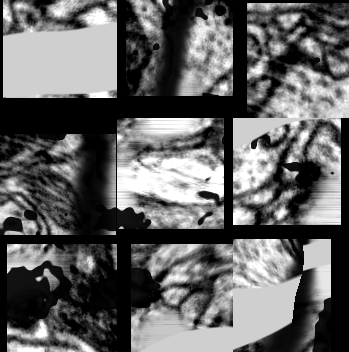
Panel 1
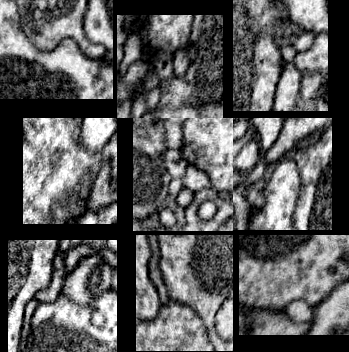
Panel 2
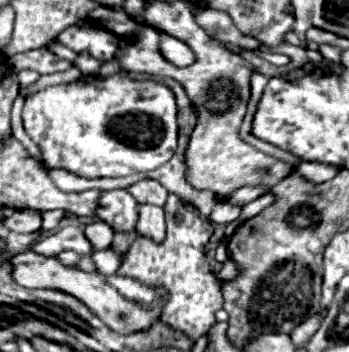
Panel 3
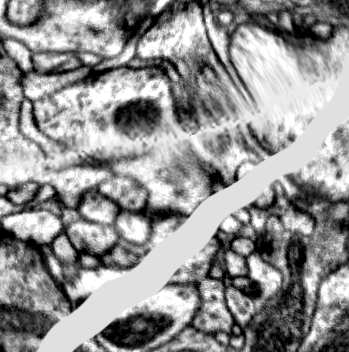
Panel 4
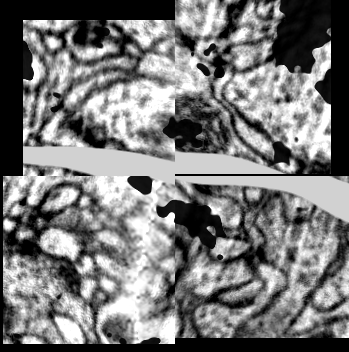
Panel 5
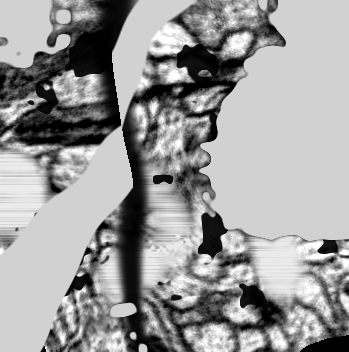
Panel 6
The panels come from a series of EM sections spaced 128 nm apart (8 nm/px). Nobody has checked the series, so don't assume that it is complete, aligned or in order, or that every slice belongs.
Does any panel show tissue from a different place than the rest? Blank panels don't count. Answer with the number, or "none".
2

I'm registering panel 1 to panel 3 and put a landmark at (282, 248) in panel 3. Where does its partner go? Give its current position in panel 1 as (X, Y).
(98, 271)

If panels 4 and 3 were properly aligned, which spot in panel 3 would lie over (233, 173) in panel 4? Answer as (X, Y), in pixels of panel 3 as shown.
(235, 173)

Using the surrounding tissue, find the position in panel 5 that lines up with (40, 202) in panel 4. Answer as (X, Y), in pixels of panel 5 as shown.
(64, 216)

